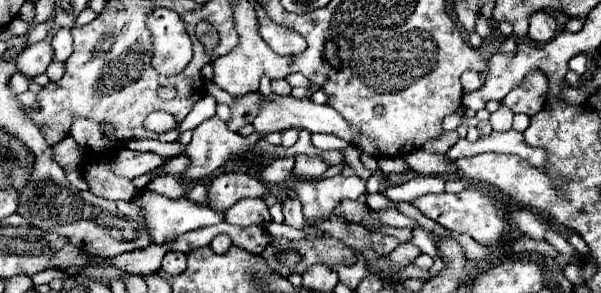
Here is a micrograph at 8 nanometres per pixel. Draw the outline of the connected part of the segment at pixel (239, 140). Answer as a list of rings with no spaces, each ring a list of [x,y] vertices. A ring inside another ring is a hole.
[[[217,116],[205,120],[203,124],[199,124],[199,126],[193,130],[193,138],[191,138],[191,142],[187,144],[187,148],[185,148],[185,154],[187,154],[189,160],[191,160],[191,166],[189,166],[189,170],[183,174],[183,180],[193,182],[193,180],[199,180],[199,178],[203,178],[203,176],[209,176],[213,170],[217,170],[217,168],[219,168],[221,164],[225,164],[227,160],[231,160],[231,158],[235,158],[235,156],[247,152],[253,144],[256,144],[258,139],[264,139],[273,145],[280,145],[281,133],[272,132],[261,138],[256,132],[253,132],[253,134],[243,137],[239,136],[237,132],[231,132],[231,130],[227,128],[227,124],[225,124],[223,120],[219,120]]]

